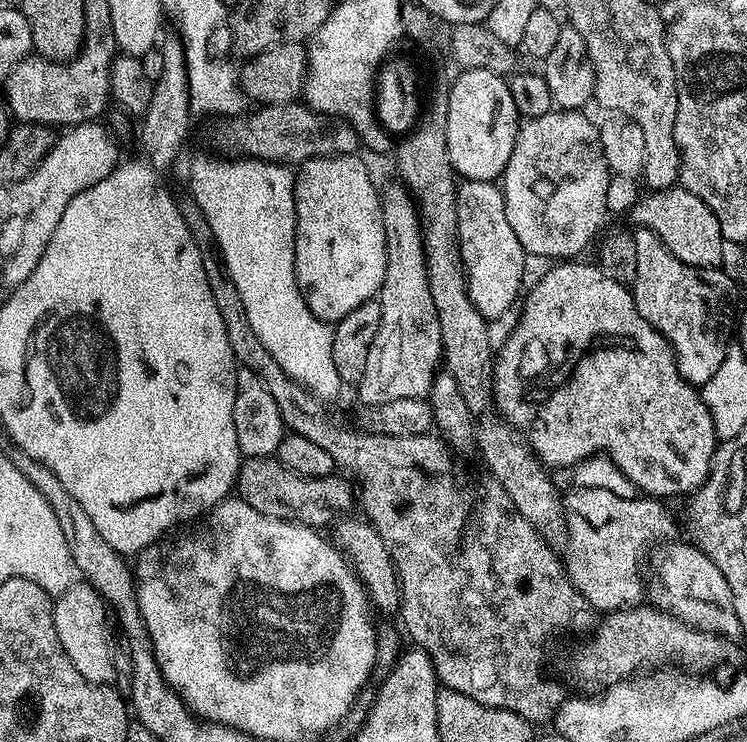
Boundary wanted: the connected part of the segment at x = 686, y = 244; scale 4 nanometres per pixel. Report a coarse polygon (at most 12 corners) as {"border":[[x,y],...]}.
{"border":[[682,186],[630,209],[682,262],[720,268],[726,241],[702,198]]}

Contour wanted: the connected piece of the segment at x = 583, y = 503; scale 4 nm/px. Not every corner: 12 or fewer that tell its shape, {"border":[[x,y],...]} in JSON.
{"border":[[563,497],[566,571],[600,614],[639,605],[639,552],[675,534],[656,498]]}

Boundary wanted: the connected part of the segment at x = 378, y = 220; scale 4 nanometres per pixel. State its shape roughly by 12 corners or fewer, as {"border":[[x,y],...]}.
{"border":[[359,155],[296,177],[294,270],[335,322],[379,293],[381,193]]}

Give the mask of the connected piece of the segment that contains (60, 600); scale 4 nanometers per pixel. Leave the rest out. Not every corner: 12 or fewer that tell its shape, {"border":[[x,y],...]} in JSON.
{"border":[[87,582],[55,597],[54,630],[78,674],[112,684],[104,597]]}

